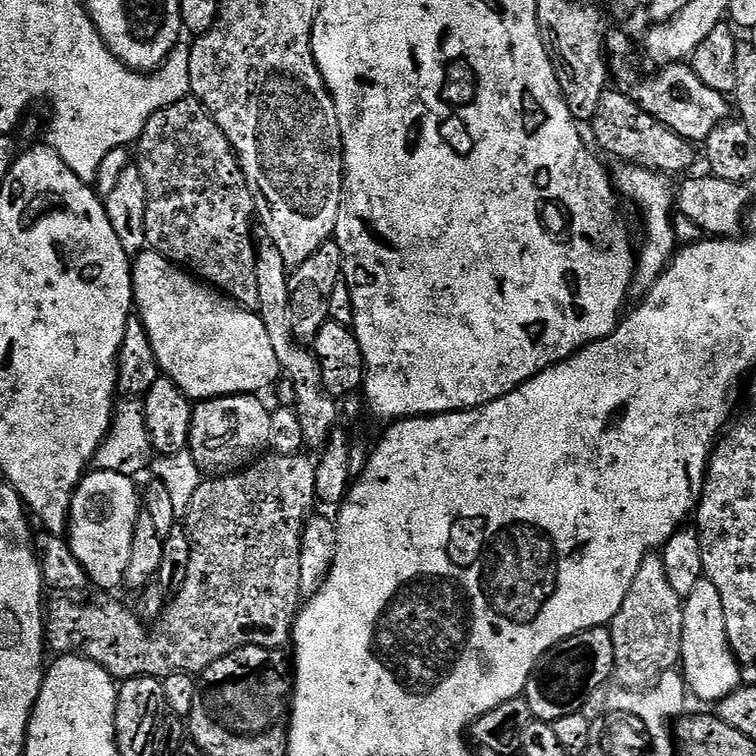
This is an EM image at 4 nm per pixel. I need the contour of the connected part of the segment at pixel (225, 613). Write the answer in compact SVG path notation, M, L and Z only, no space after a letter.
M268 454L239 472L201 479L186 515L190 544L186 580L167 601L154 630L143 624L131 607L123 608L116 600L78 600L82 598L60 594L55 597L57 600L49 599L46 604L44 643L47 651L93 660L117 681L123 682L139 676L163 678L179 672L199 674L218 662L218 658L251 644L283 649L292 639L292 625L302 607L300 547L304 523L313 511L312 504L317 503L317 465L306 457L304 454Z

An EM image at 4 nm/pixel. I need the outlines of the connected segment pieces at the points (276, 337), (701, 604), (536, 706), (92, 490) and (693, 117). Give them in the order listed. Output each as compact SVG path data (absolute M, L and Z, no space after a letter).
M260 234L255 237L256 245L256 265L254 266L254 278L258 278L258 302L260 307L258 315L260 320L266 326L266 334L270 334L270 346L274 346L274 354L280 363L280 370L283 379L288 379L292 383L292 396L296 399L294 411L298 418L298 423L302 426L302 438L309 449L323 449L328 439L331 437L333 429L337 427L336 412L338 416L338 404L334 397L324 389L322 376L320 374L320 364L316 361L315 355L305 345L294 338L292 327L290 326L290 294L288 293L288 278L290 269L286 262L282 262L282 254L278 246L274 246L274 238L266 234Z
M707 578L701 579L682 600L682 650L679 667L682 669L684 682L689 693L700 700L715 705L725 700L736 688L741 687L740 671L742 665L737 660L726 638L726 614L722 614L722 598L718 586Z
M611 627L591 628L585 632L574 634L562 642L558 642L550 650L546 650L546 654L542 654L542 658L538 658L538 662L526 682L522 697L529 704L532 715L537 721L553 724L558 718L566 718L566 714L581 711L586 698L590 698L590 694L594 694L594 690L604 688L607 685L607 680L613 679L615 671L614 638Z
M92 470L72 496L66 541L89 581L100 588L119 589L123 585L124 571L130 562L130 542L134 542L136 519L142 511L142 496L139 491L136 493L136 482L122 473Z
M668 62L657 74L656 80L649 84L636 84L630 89L630 95L637 106L646 110L658 122L677 132L682 139L703 142L717 126L723 124L730 116L730 100L725 93L710 90L698 74L684 62Z

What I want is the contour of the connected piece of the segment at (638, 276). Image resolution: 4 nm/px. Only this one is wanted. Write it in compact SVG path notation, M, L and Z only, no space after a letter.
M620 162L615 165L614 187L625 201L636 204L640 216L644 219L644 241L639 241L636 252L634 271L634 288L637 293L649 292L660 280L661 274L668 268L673 256L678 251L676 232L672 229L672 212L674 216L674 184L663 172L654 172L638 164Z

